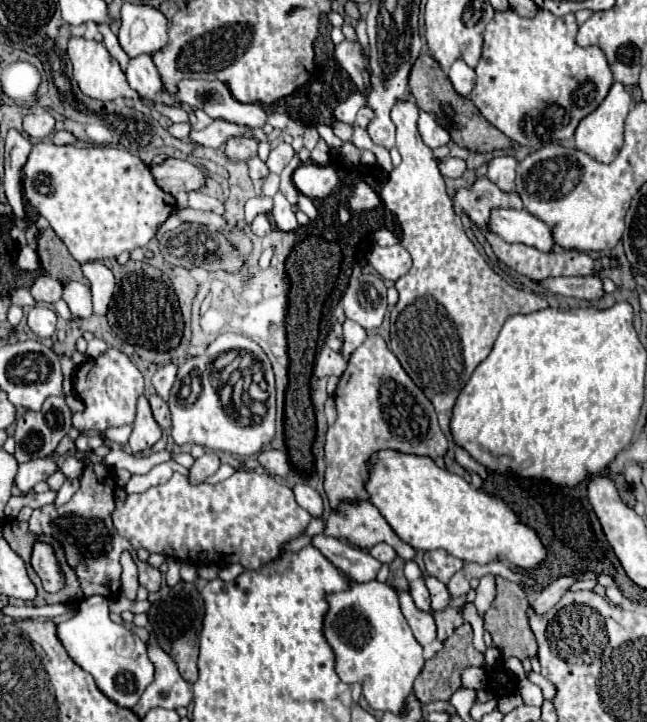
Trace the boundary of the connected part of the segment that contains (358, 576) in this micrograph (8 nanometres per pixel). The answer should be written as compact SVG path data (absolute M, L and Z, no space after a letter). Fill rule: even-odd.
M315 535L313 545L343 573L347 573L355 583L367 583L373 581L377 571L381 569L381 561L373 559L369 553L363 549L355 549L339 539L325 537L325 535Z

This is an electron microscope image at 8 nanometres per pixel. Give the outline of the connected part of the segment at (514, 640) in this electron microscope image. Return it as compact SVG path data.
M497 577L495 583L497 583L497 595L495 595L493 605L485 613L485 629L493 635L493 641L501 649L503 657L515 655L523 661L527 657L537 655L537 643L535 643L533 631L529 629L529 621L527 621L529 601L527 601L527 595L525 595L523 587L519 587L517 583L505 581L503 577Z

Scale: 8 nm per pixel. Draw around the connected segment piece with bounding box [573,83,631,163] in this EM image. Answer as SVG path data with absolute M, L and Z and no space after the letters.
M615 83L611 87L609 95L605 97L605 101L577 125L573 147L579 151L585 151L587 155L591 155L599 163L611 163L623 145L623 123L629 113L629 107L631 107L629 93L625 91L625 87L621 83Z

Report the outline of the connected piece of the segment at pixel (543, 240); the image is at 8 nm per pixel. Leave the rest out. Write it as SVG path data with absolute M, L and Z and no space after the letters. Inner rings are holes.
M491 209L487 229L507 243L523 243L539 251L551 251L555 245L553 235L549 235L549 227L523 209Z

